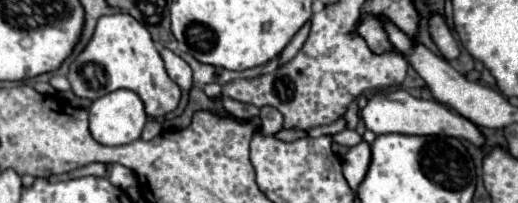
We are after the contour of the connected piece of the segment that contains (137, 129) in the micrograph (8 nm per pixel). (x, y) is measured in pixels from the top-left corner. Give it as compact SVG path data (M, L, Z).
M132 90L110 92L90 106L90 132L104 146L122 146L138 140L146 120L144 104Z

